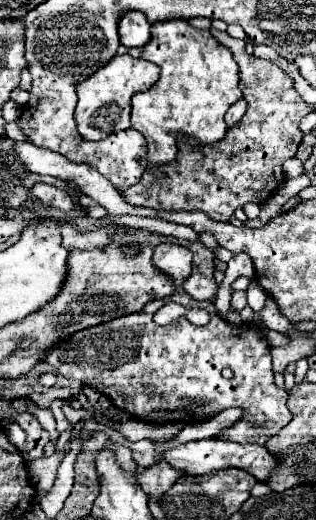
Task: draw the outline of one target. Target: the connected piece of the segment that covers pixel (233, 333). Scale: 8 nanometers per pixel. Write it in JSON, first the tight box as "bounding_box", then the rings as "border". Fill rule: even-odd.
{"bounding_box":[46,301,292,445],"border":[[[150,301],[142,311],[134,315],[118,317],[98,327],[78,331],[78,335],[72,335],[70,339],[66,339],[66,343],[50,351],[50,355],[46,355],[46,363],[50,363],[56,369],[56,373],[62,373],[68,379],[76,379],[96,389],[98,393],[106,395],[114,407],[126,411],[130,417],[136,417],[140,421],[168,423],[168,421],[184,419],[184,423],[192,423],[194,419],[198,421],[210,419],[228,407],[240,407],[244,411],[242,417],[230,429],[224,429],[216,435],[216,439],[234,441],[240,445],[246,445],[246,443],[264,445],[266,439],[270,439],[274,433],[278,433],[282,427],[286,427],[292,421],[292,415],[286,407],[288,393],[274,385],[270,345],[254,323],[246,321],[240,327],[236,327],[216,313],[214,303],[204,301],[202,307],[210,311],[208,325],[198,327],[198,325],[192,325],[186,317],[180,317],[172,321],[170,325],[160,327],[152,319],[160,307],[162,303]],[[224,367],[232,369],[234,375],[230,379],[224,379],[220,375]]]}

